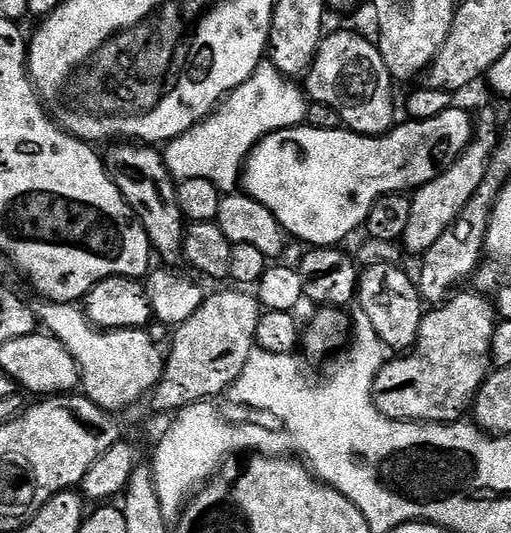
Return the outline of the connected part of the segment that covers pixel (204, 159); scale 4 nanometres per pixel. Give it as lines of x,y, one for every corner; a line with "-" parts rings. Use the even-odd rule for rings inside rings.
262,61
243,85
225,96
209,118
202,119
178,139
164,144
163,158
167,169
174,180
202,179
211,181
223,193
232,192
236,188
233,186
236,183
238,186
242,178
245,160
253,146
271,133
302,126
308,108
306,92
276,65

